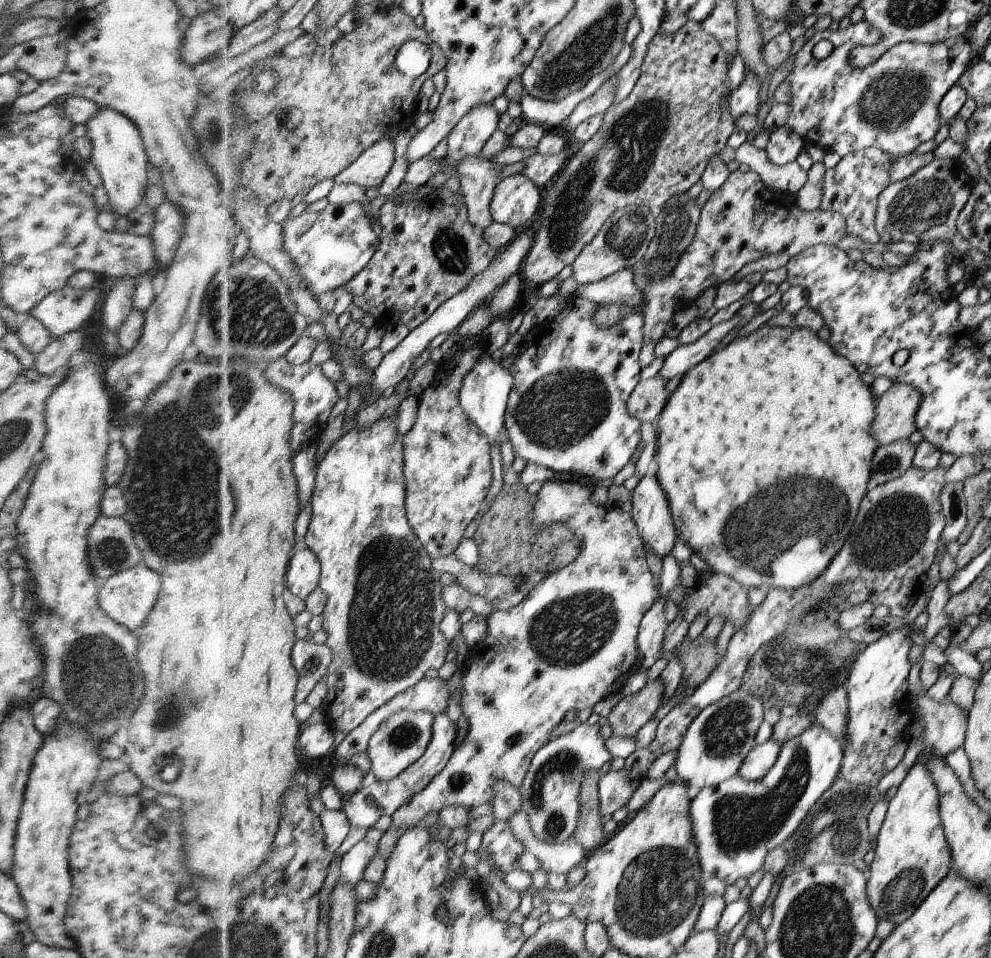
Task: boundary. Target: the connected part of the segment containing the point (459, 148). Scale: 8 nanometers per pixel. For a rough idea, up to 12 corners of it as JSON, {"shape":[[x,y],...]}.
{"shape":[[492,103],[475,106],[448,138],[448,162],[478,157],[498,129]]}

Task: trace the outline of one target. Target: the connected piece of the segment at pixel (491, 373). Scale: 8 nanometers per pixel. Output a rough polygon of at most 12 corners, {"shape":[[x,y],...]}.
{"shape":[[488,350],[467,374],[461,401],[471,421],[503,441],[512,373]]}

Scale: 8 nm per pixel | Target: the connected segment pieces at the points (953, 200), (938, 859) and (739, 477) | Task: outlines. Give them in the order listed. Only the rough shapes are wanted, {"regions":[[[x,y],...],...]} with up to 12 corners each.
{"regions":[[[935,158],[877,198],[885,244],[971,246],[957,218],[975,183],[958,158]],[[930,767],[889,800],[867,895],[908,920],[947,876],[951,847]],[[765,324],[684,373],[655,474],[677,538],[759,587],[846,544],[872,393]]]}

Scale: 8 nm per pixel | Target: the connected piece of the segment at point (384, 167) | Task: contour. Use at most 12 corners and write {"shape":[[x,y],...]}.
{"shape":[[394,139],[368,149],[335,180],[373,193],[397,161]]}

